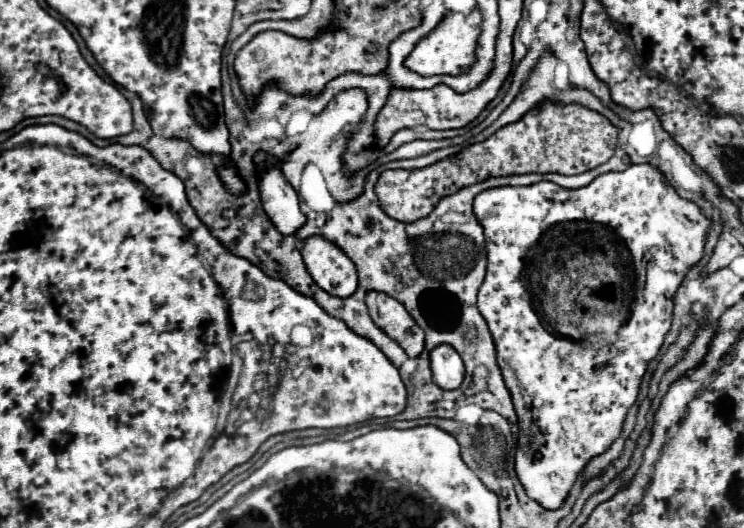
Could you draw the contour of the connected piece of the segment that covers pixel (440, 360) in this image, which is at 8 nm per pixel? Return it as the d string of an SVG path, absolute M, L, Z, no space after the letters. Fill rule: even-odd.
M440 344L430 352L434 382L444 390L456 390L464 380L464 362L450 344Z

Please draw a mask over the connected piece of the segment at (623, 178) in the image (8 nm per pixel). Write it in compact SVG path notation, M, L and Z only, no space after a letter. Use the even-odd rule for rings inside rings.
M634 164L622 172L600 174L594 182L576 190L566 190L554 182L486 188L476 194L472 210L484 228L488 252L486 278L478 290L478 310L496 342L496 358L504 384L510 388L520 426L516 474L532 500L548 510L556 510L568 498L584 466L594 456L604 454L620 436L626 414L638 398L648 364L660 352L664 336L670 330L674 294L686 272L704 254L710 218L702 214L698 204L678 196L664 174L652 164ZM570 220L604 224L590 224L590 236L596 238L592 242L620 268L624 276L622 286L628 286L626 298L632 304L630 322L618 330L614 342L602 346L588 346L546 332L520 280L526 250L540 236L554 238L550 226L558 222L566 222L566 262L576 260L570 258ZM636 232L640 236L634 236ZM618 236L632 255L636 282L626 278L630 270L626 270Z

